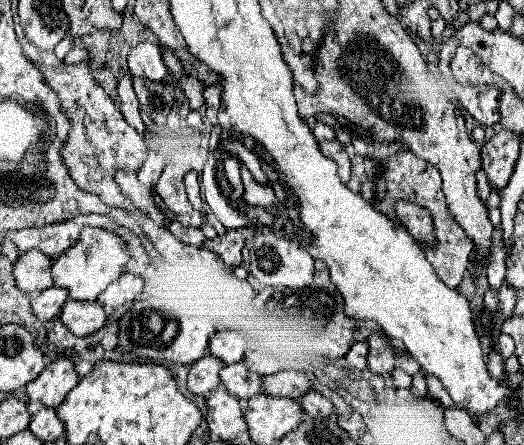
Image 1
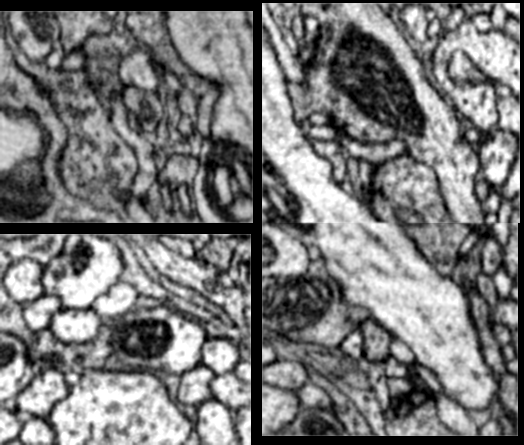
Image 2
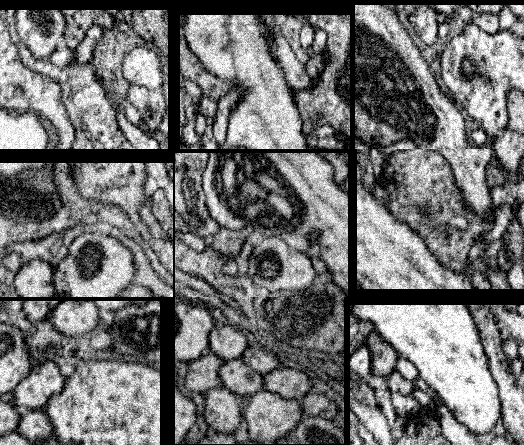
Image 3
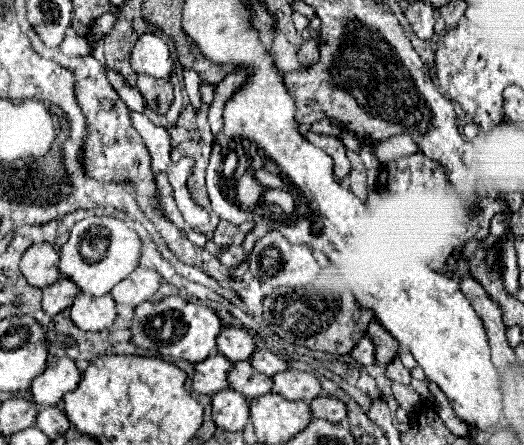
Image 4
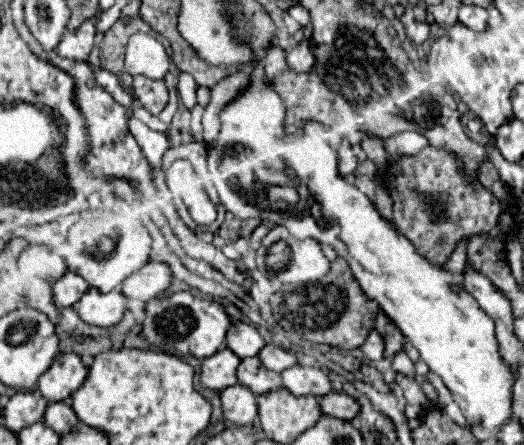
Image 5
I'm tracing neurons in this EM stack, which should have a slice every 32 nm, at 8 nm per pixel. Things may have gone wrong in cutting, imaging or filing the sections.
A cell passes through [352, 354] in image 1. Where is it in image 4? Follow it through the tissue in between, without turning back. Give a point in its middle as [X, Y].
[365, 352]

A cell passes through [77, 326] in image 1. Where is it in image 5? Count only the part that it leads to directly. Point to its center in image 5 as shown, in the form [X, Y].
[100, 309]

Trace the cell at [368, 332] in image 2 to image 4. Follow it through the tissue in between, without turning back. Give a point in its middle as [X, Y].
[386, 348]

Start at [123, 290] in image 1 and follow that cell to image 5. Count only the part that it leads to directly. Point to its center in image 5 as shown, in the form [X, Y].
[155, 278]

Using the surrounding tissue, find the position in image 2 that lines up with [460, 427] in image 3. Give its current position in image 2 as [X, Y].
[455, 410]

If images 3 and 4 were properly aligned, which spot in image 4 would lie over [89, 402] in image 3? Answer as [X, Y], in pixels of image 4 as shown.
[104, 398]

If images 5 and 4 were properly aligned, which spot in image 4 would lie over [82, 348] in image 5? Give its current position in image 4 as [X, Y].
[76, 352]

